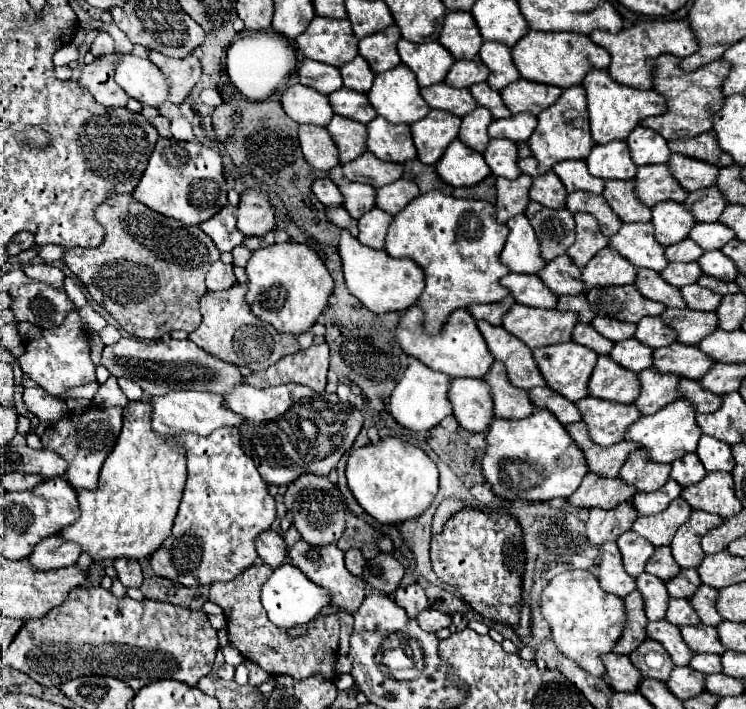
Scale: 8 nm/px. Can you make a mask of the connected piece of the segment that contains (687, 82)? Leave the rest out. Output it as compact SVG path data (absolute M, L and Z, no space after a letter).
M664 54L656 60L654 66L654 90L664 94L668 100L668 110L662 116L652 116L642 122L642 126L648 126L662 134L666 140L678 140L678 138L694 138L702 132L712 130L714 114L724 106L724 94L722 94L722 82L726 80L730 72L730 64L724 60L710 62L708 66L702 66L696 72L684 72L680 70L680 58L672 54Z

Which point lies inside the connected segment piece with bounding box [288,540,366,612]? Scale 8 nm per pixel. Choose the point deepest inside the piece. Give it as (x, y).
(324, 565)

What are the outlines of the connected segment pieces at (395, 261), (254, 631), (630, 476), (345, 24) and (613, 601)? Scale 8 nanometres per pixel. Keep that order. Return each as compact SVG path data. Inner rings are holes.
M342 230L338 252L342 256L344 278L348 290L372 312L404 312L416 304L424 290L422 268L408 258L392 258L384 250L374 250L358 242L348 230Z
M268 564L252 566L250 570L242 572L238 578L228 580L228 582L214 582L210 586L210 596L208 600L212 600L214 604L218 604L224 610L226 622L228 622L228 638L230 644L234 648L240 650L240 654L250 660L256 662L258 666L262 666L262 670L266 670L272 676L292 676L296 680L304 680L312 674L324 674L328 680L336 678L336 670L334 670L334 658L338 652L338 632L340 632L340 620L338 616L318 616L310 622L310 628L306 634L302 636L288 636L286 630L274 626L268 616L266 610L260 602L260 590L262 584L272 576L274 568L270 568Z
M638 448L630 454L620 470L620 478L626 484L636 486L638 492L654 492L666 484L672 464L658 464L648 456L648 450Z
M316 16L310 22L308 30L298 36L298 48L310 60L318 60L318 62L324 62L324 64L340 68L342 64L356 58L356 54L358 54L358 38L352 32L350 20L332 20L332 18Z
M570 570L558 574L542 592L542 614L546 616L556 646L596 678L604 676L602 654L612 652L626 626L624 600L600 588L600 582L588 570Z

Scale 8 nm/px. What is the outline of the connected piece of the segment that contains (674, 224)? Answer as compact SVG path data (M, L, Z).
M666 200L666 202L658 202L652 208L652 224L656 230L654 232L656 240L662 246L670 246L680 240L686 240L696 220L692 212L686 208L686 204Z

